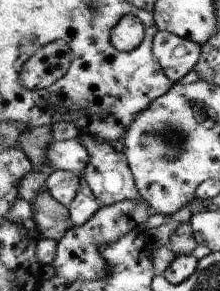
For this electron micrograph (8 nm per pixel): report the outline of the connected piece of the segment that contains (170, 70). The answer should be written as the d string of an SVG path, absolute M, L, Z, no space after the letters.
M159 29L152 44L152 52L161 69L173 82L178 82L196 67L201 48L187 37L173 35Z

